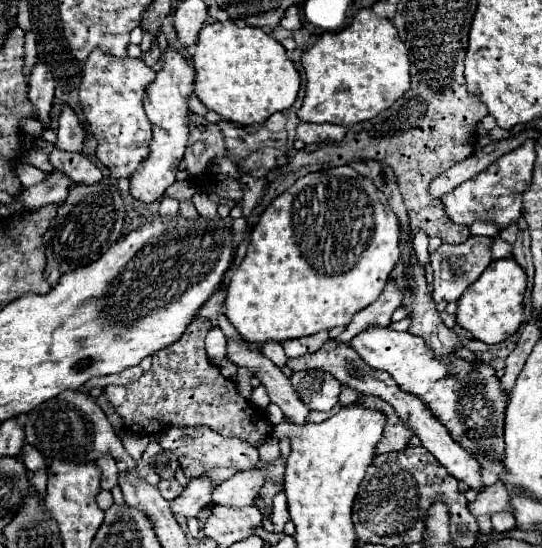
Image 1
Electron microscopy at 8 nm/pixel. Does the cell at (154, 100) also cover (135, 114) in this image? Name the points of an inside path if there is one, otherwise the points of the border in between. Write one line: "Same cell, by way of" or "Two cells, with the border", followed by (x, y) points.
Two cells, with the border (149, 152), (149, 145), (152, 139), (152, 125), (144, 108), (144, 98), (146, 86), (149, 86), (150, 82), (154, 81), (156, 73)

